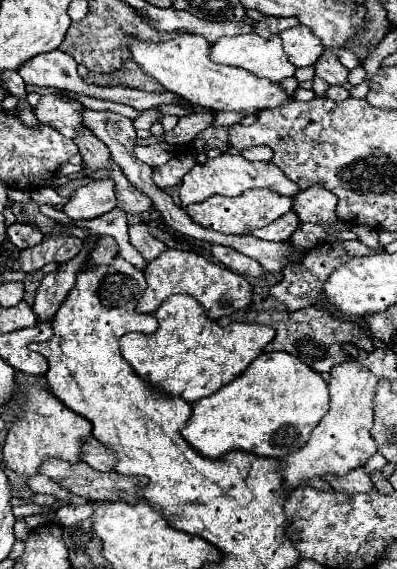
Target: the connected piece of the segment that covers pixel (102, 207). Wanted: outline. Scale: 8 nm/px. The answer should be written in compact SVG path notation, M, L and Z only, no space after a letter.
M92 179L90 183L76 189L70 201L64 205L64 213L78 221L78 219L96 219L116 207L114 183L110 179Z

